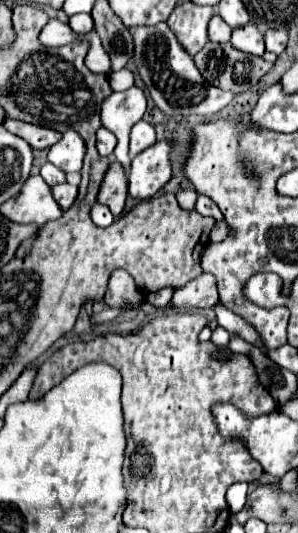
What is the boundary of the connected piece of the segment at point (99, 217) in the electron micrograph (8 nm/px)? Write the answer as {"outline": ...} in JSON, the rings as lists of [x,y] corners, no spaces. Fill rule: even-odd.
{"outline":[[[96,202],[96,204],[92,206],[92,220],[94,220],[98,226],[110,226],[110,224],[114,222],[114,216],[112,216],[112,212],[108,210],[108,206]]]}

